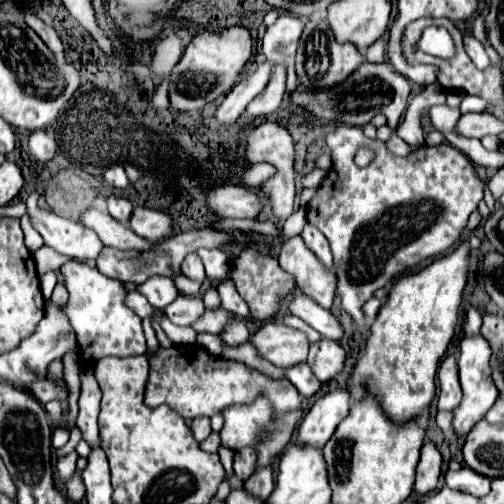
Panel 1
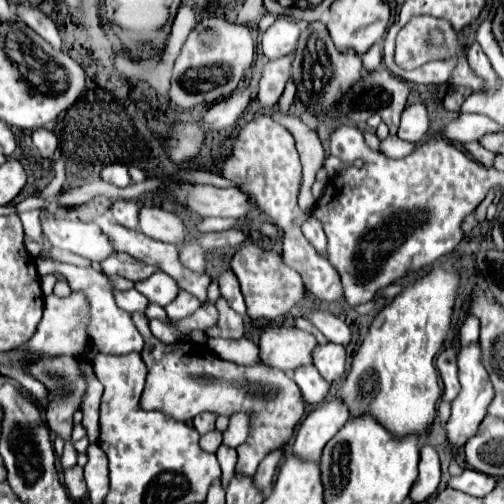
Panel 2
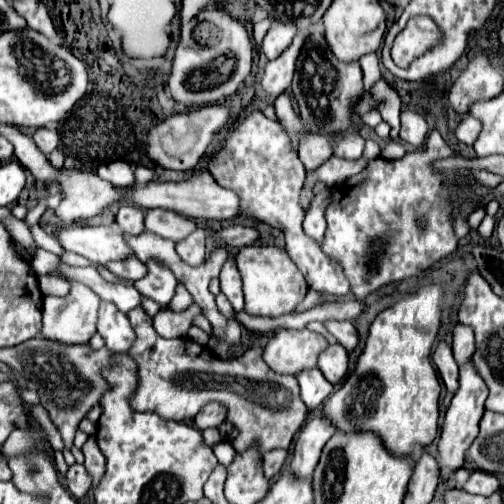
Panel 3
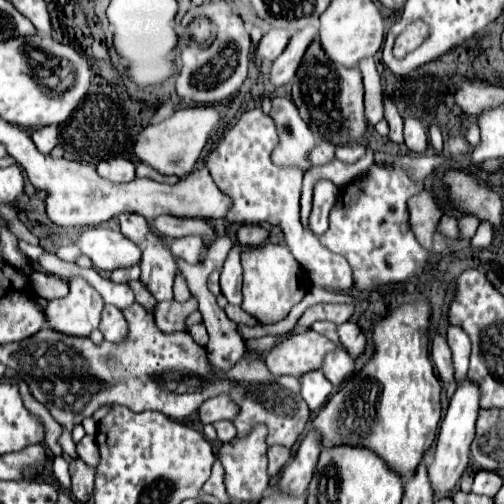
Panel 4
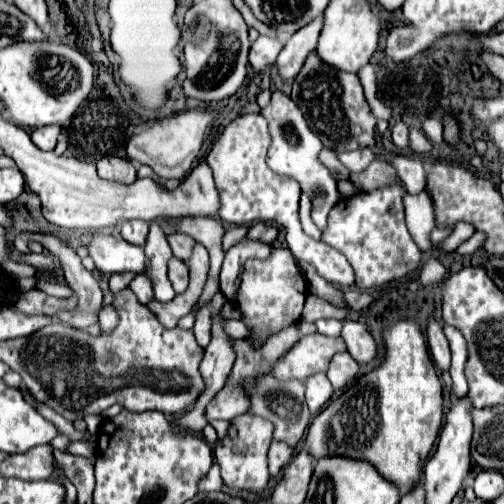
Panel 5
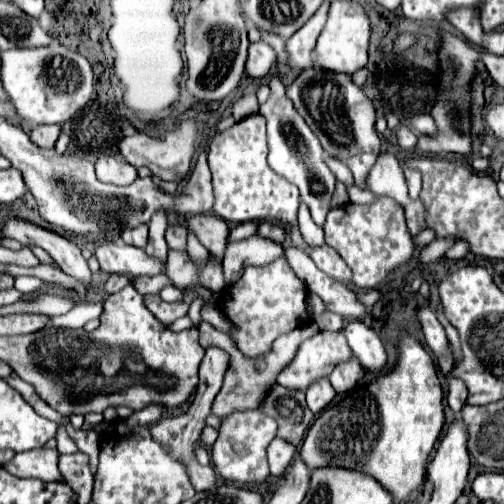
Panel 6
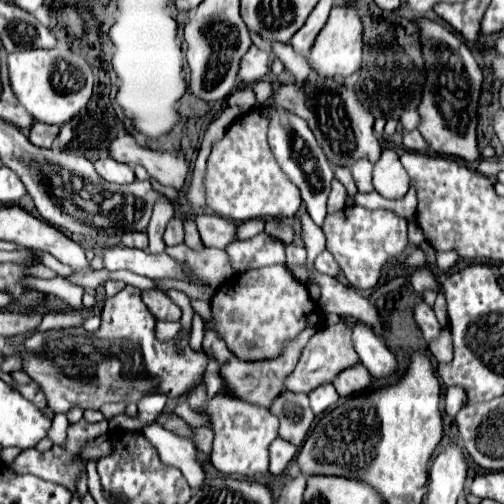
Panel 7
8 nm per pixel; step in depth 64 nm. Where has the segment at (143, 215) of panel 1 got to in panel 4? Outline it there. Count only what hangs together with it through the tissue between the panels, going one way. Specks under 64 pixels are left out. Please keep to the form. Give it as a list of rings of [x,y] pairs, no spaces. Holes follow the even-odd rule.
[[[164,214],[164,216],[156,216],[150,222],[150,228],[168,238],[200,234],[200,236],[204,236],[206,246],[210,246],[216,240],[216,232],[212,230],[212,226],[206,220],[196,220],[196,218],[176,218],[176,216]]]

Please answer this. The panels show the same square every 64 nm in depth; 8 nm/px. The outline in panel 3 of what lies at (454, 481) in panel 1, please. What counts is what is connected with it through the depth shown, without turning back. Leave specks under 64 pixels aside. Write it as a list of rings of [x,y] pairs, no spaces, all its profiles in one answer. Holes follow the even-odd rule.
[[[472,472],[470,478],[466,480],[466,484],[462,484],[462,490],[470,492],[470,494],[480,494],[480,496],[490,496],[492,492],[496,492],[496,488],[500,486],[500,480],[494,474],[488,472]]]

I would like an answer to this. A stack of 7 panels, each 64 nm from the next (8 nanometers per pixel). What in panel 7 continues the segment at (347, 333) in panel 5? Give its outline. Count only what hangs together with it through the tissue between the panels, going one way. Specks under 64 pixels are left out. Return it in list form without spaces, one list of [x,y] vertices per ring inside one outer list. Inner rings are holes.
[[[356,322],[352,326],[352,344],[360,362],[368,368],[374,378],[386,378],[396,370],[394,354],[386,348],[386,344],[372,332],[370,326]]]

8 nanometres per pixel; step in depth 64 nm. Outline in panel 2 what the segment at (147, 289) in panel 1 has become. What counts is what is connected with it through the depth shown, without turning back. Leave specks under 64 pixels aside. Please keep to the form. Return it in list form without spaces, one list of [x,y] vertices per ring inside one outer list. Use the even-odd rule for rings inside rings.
[[[156,272],[144,282],[138,282],[136,285],[136,289],[144,292],[144,296],[152,296],[152,302],[162,307],[170,304],[178,294],[176,282],[164,272]]]

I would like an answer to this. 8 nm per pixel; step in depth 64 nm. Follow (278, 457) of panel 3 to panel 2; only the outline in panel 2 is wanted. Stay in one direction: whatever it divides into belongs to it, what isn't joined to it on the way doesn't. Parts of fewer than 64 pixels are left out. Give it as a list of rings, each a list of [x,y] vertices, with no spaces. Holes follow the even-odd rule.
[[[276,450],[272,454],[266,454],[264,460],[260,462],[258,472],[254,474],[254,484],[260,492],[268,494],[272,490],[272,480],[274,480],[274,474],[276,474],[280,460],[282,460],[282,450]]]

